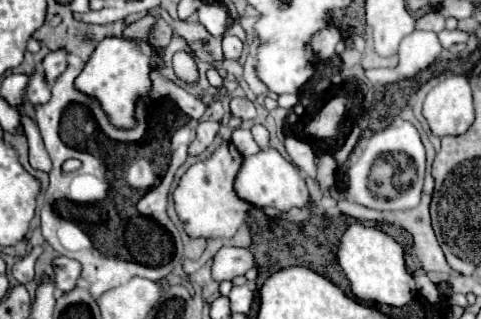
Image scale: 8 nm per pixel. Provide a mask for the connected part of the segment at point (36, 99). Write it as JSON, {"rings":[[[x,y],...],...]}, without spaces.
{"rings":[[[35,69],[35,73],[29,77],[29,85],[27,85],[25,97],[27,97],[27,101],[31,105],[43,105],[43,103],[49,101],[51,91],[49,91],[49,85],[45,83],[45,79],[43,79],[43,71],[41,69]]]}

